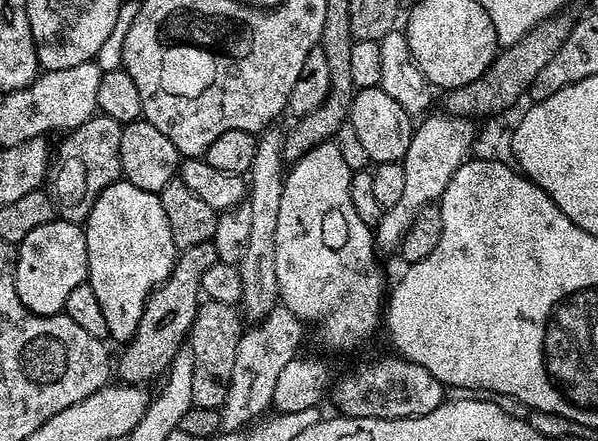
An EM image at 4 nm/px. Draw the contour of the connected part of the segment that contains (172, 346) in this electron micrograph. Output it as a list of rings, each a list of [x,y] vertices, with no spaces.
[[[212,242],[193,245],[189,249],[179,251],[177,255],[177,271],[161,286],[156,287],[147,299],[145,309],[141,313],[141,325],[137,325],[137,333],[117,355],[117,375],[127,385],[147,385],[150,379],[158,380],[171,366],[175,355],[184,346],[191,332],[194,317],[201,304],[202,276],[212,270],[211,266],[219,263],[219,254]]]

